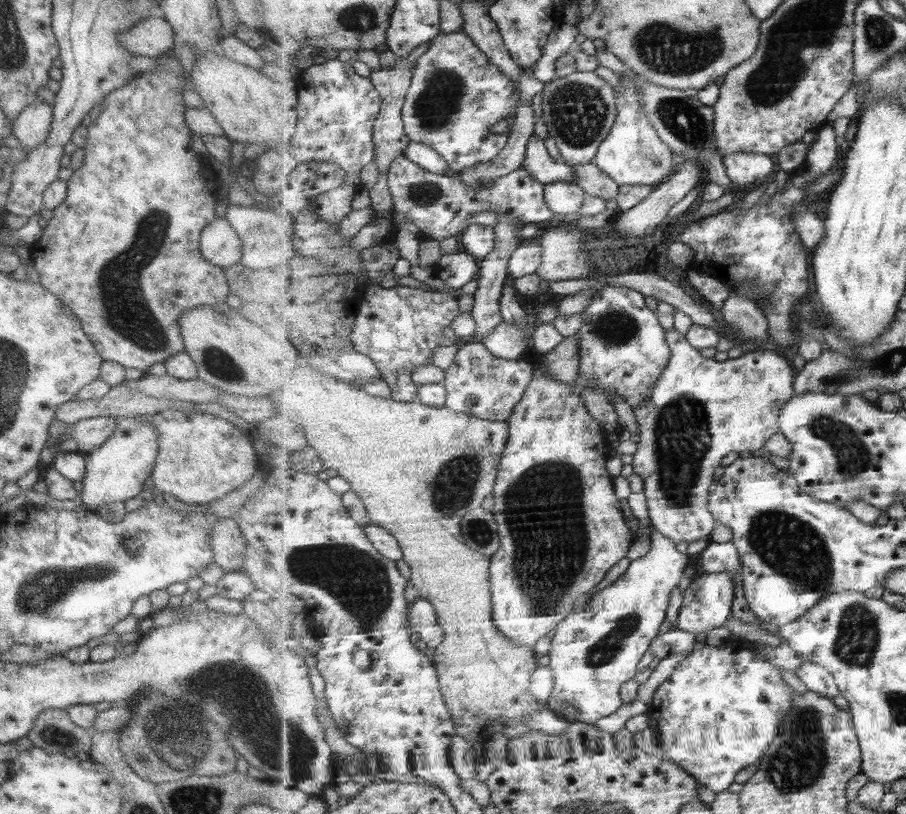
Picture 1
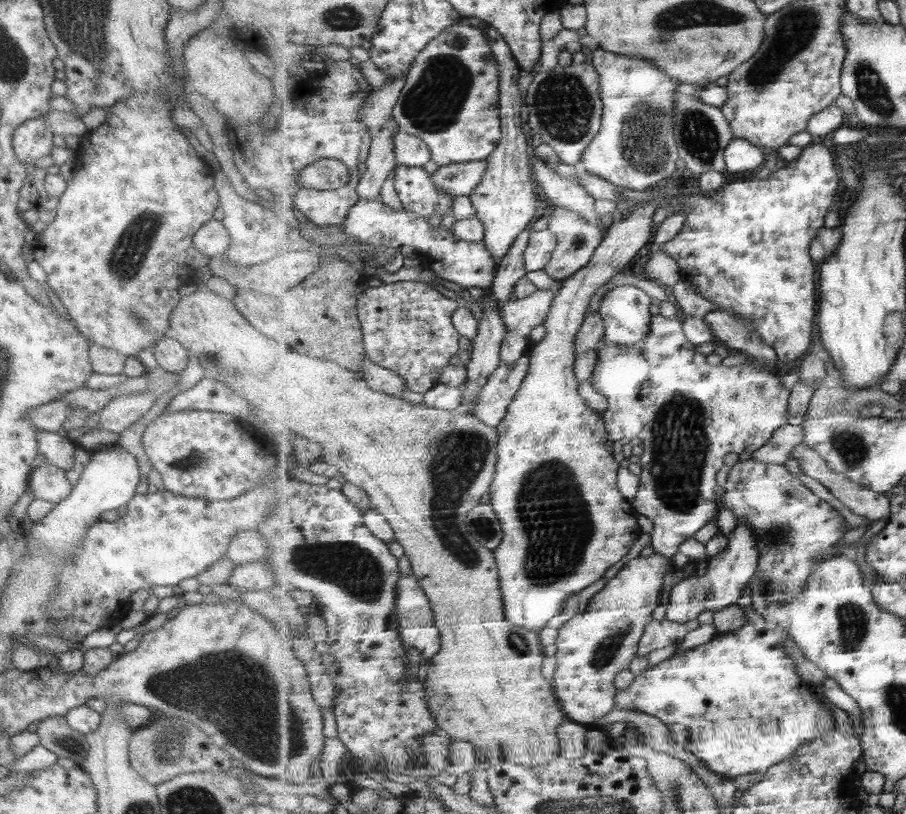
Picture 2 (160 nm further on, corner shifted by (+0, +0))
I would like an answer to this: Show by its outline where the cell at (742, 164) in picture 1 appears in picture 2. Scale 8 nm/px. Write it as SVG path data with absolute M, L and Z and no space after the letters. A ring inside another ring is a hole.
M735 137L726 148L726 168L728 172L755 172L765 162L766 150L744 138ZM755 170L755 172L753 172Z

